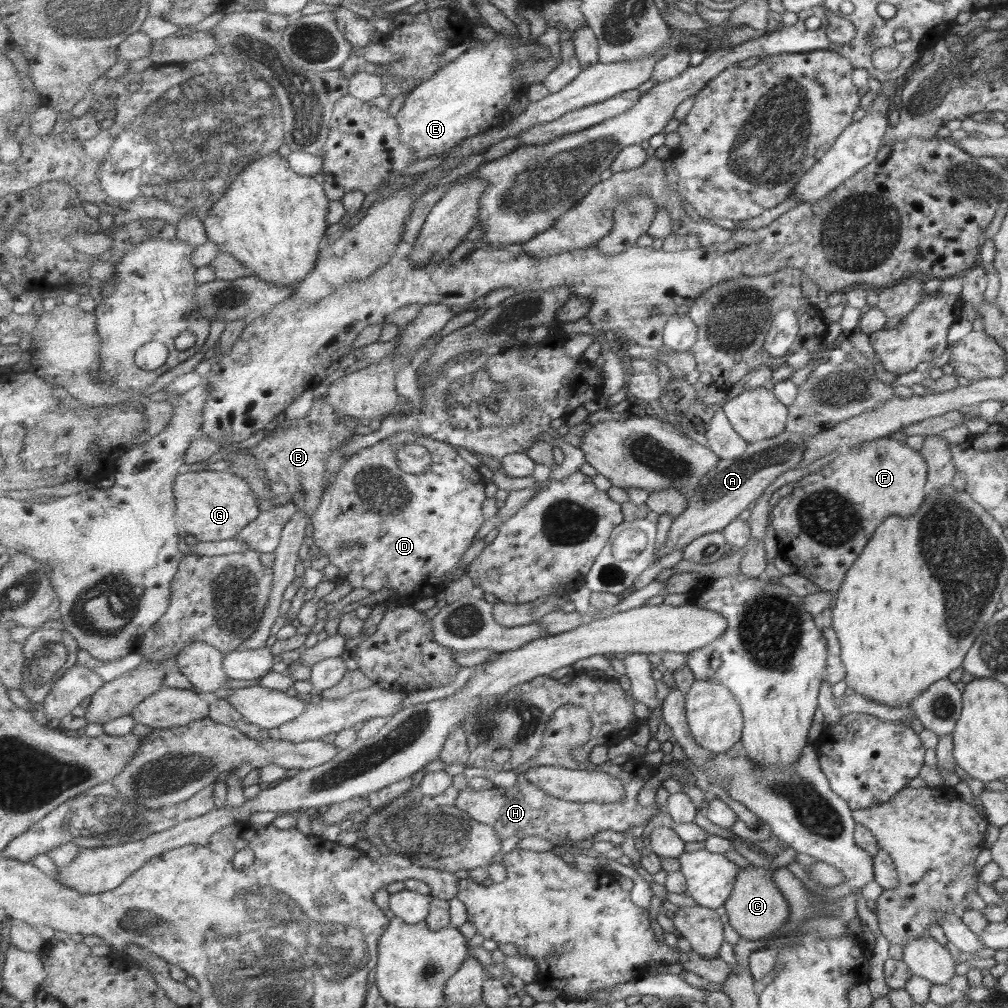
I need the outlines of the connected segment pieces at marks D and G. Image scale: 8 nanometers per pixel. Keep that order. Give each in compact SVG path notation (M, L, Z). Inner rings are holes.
M397 432L344 462L333 484L323 492L321 504L311 518L312 540L328 556L330 564L339 569L338 578L348 581L350 589L381 592L389 588L396 595L392 602L413 606L419 600L436 597L453 580L468 574L469 567L463 566L463 556L485 524L485 484L477 467L471 466L449 443L413 432ZM409 442L425 446L432 454L433 466L429 471L411 474L401 469L397 452Z
M231 470L182 471L176 478L174 491L182 530L185 534L192 534L198 541L236 538L249 522L260 517L263 510L251 485Z

